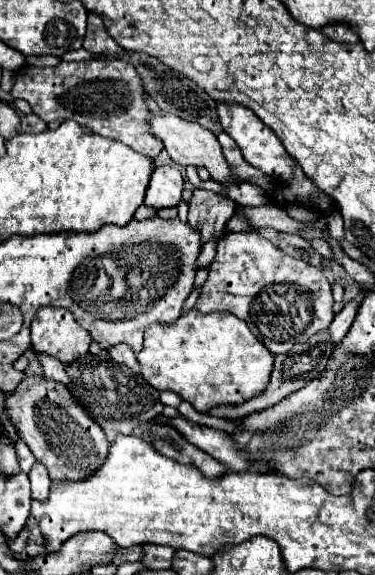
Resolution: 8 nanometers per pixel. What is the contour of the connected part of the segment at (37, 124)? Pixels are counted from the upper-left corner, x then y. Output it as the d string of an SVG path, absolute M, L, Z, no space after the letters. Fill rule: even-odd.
M34 113L22 115L20 125L18 125L18 133L40 133L44 129L46 129L46 123L42 119L38 119Z

